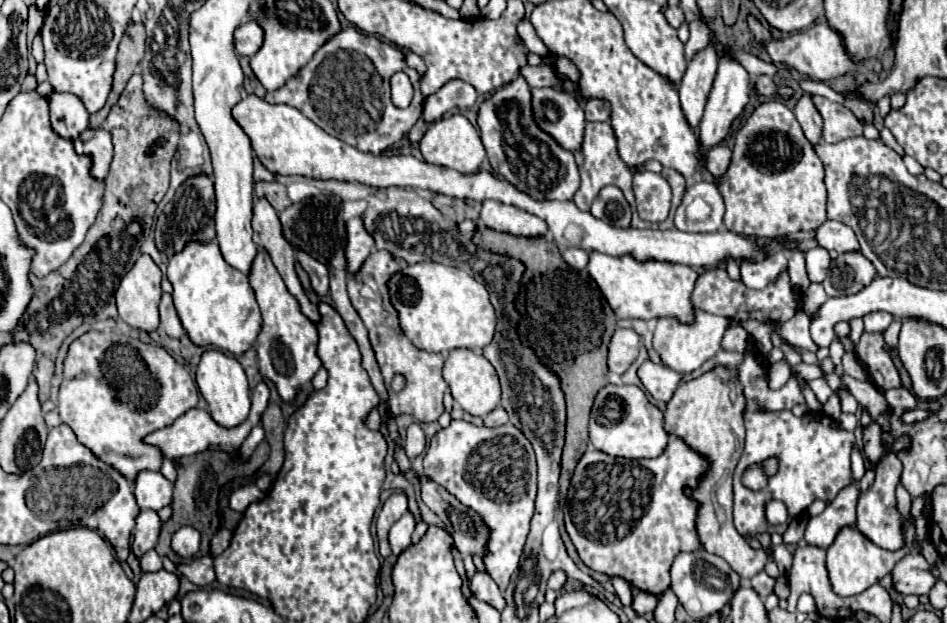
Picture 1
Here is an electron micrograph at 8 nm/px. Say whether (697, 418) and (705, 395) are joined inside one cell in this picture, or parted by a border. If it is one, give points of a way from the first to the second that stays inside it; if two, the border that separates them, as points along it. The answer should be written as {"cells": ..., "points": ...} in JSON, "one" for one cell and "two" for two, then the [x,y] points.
{"cells":"one","points":[[704,407]]}

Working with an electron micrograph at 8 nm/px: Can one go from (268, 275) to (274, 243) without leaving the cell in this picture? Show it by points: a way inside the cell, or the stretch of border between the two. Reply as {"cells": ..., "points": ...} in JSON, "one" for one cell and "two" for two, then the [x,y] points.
{"cells":"two","points":[[257,247],[265,248],[268,251],[269,257],[284,279],[289,293],[296,297],[305,317],[308,317],[315,323]]}

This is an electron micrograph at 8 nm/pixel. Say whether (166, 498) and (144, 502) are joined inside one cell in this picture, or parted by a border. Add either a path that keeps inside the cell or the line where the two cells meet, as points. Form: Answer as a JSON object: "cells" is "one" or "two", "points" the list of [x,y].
{"cells":"one","points":[[155,499]]}

